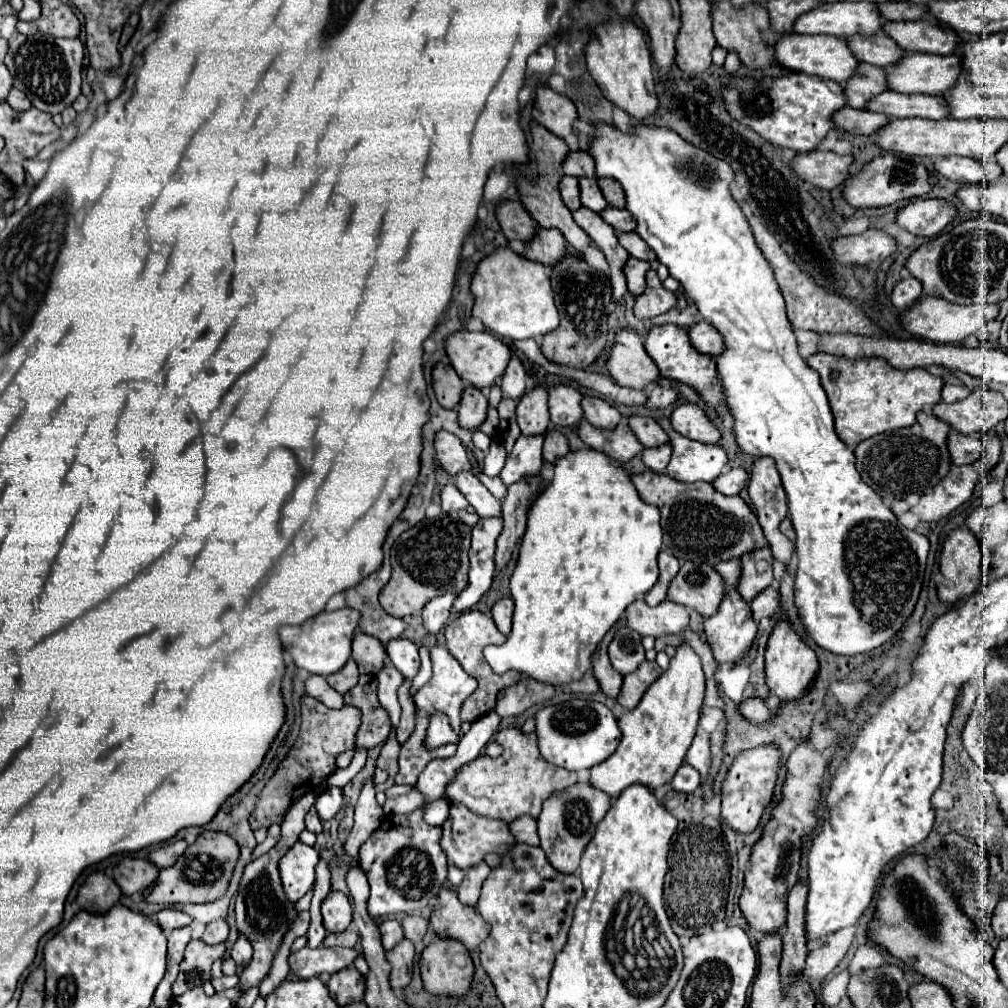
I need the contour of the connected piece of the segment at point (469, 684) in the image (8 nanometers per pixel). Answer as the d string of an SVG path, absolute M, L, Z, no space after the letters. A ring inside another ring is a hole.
M435 646L431 648L431 664L433 664L433 676L431 680L415 694L415 706L417 710L433 716L433 714L445 714L449 718L451 728L459 734L461 732L461 718L459 718L459 710L461 704L471 696L471 692L477 688L477 680L473 676L469 676L465 670L461 670L461 664L447 654L445 648Z

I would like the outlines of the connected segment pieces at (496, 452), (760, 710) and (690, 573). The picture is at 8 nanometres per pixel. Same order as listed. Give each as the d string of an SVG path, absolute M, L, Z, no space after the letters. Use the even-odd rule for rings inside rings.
M493 440L491 448L489 448L487 456L485 456L485 468L483 468L483 472L487 476L499 476L501 468L505 466L505 458L507 458L507 452L505 452L503 442Z
M759 698L745 700L745 702L739 706L739 712L741 712L747 720L751 720L751 722L755 722L755 724L763 724L763 722L771 720L771 716L773 716L773 714L769 712L769 708L765 706L765 702L759 700Z
M683 562L681 570L669 584L667 598L671 602L697 610L701 616L707 618L717 612L723 590L723 578L709 564L701 564L697 570L697 564Z

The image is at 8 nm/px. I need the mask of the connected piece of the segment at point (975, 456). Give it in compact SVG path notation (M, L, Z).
M955 430L949 432L947 448L949 448L951 462L957 466L971 464L983 456L983 442L979 436L963 436Z

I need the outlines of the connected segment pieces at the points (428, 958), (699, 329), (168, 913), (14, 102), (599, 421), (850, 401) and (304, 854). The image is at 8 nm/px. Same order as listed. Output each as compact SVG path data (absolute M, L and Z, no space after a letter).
M449 938L429 944L419 960L423 988L435 996L461 998L469 992L473 980L473 962L467 948Z
M707 320L695 324L691 330L689 330L689 338L691 338L691 344L703 352L703 354L711 354L711 356L719 356L723 354L725 350L725 344L723 344L723 336L717 332L717 328L713 324L709 324Z
M165 908L157 914L157 924L165 930L165 932L171 932L175 928L181 928L181 926L189 926L193 922L193 918L181 910L171 910L171 908Z
M15 87L11 89L7 100L9 100L9 104L11 104L15 110L25 110L25 108L31 108L31 102L27 100L27 96Z
M585 396L581 402L583 410L585 410L585 420L591 426L599 426L601 430L611 430L621 422L621 414L619 410L605 402L603 398L593 398L593 396Z
M825 352L809 356L807 364L821 376L821 386L829 398L835 418L835 432L847 446L855 446L865 438L887 430L913 426L917 412L925 406L935 406L941 400L939 392L943 388L943 380L923 368L897 370L883 358L845 360Z
M295 842L295 846L281 858L281 880L285 894L291 902L297 902L313 886L317 862L319 852L303 842Z

